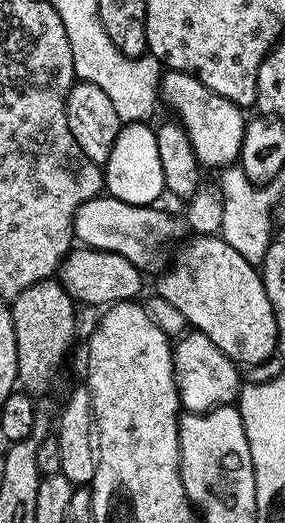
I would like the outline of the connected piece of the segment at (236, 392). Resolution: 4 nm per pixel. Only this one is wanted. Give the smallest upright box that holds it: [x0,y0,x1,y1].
[172,331,241,413]

